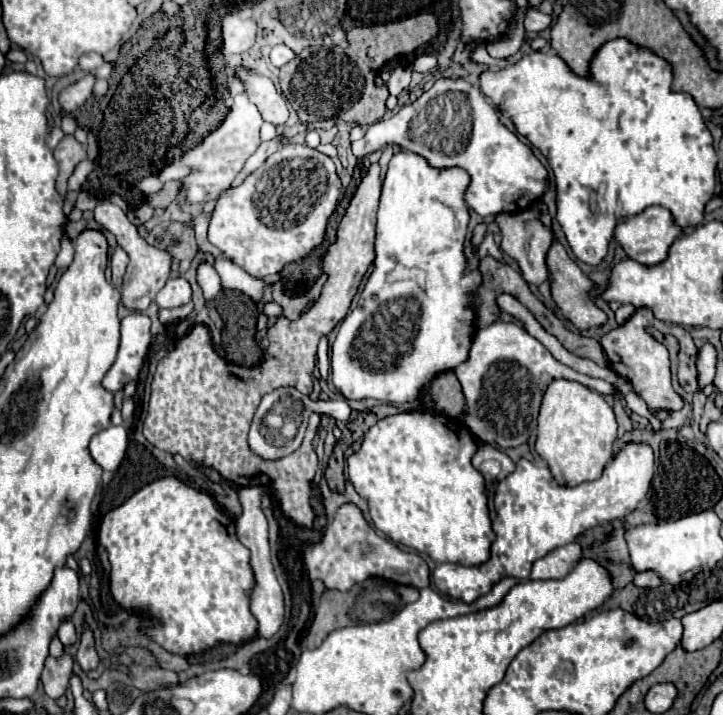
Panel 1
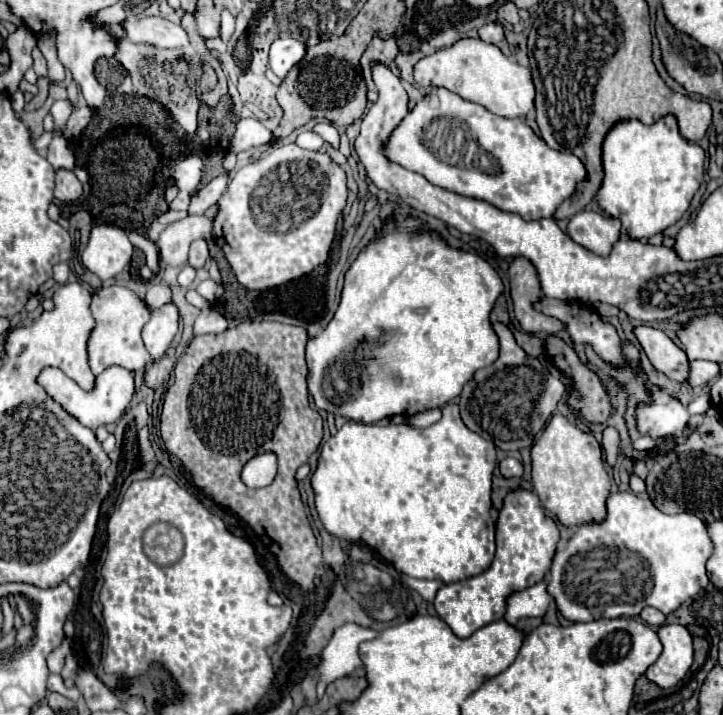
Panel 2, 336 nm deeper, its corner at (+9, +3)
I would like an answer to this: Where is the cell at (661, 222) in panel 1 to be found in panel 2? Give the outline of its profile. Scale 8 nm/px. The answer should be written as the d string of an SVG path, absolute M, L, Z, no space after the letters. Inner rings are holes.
M580 211L570 217L566 233L572 241L596 255L608 255L612 245L620 239L620 223L598 211Z

